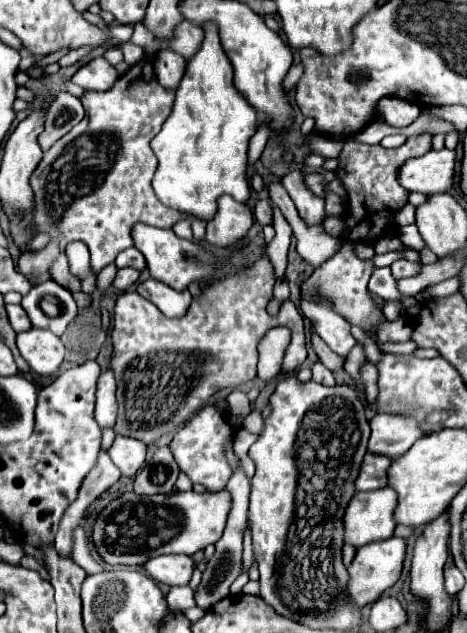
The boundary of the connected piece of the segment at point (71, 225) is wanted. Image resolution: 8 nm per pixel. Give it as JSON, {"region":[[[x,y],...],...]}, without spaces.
{"region":[[[185,20],[173,32],[171,40],[159,40],[149,28],[139,22],[131,38],[133,44],[143,48],[143,58],[131,66],[115,86],[105,92],[87,90],[81,96],[85,118],[57,140],[39,162],[31,176],[31,188],[35,190],[35,224],[39,232],[47,232],[51,238],[59,238],[61,256],[51,268],[51,276],[57,284],[65,286],[75,298],[81,298],[81,282],[69,272],[65,258],[65,246],[73,240],[87,244],[91,252],[91,268],[99,272],[111,264],[117,254],[131,244],[131,226],[145,222],[157,228],[171,228],[181,218],[191,218],[161,204],[151,188],[151,178],[157,170],[157,158],[149,146],[155,134],[161,130],[175,100],[175,90],[161,86],[155,80],[155,56],[161,50],[173,50],[189,60],[201,48],[203,30]]]}

